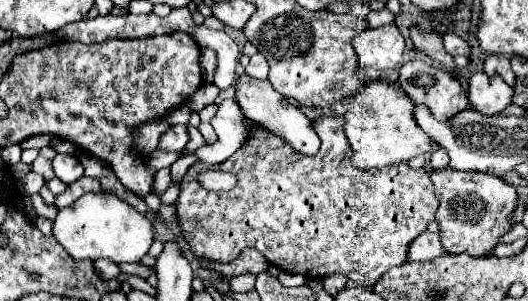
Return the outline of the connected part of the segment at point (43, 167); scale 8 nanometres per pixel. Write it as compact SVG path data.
M38 156L38 158L32 162L32 170L34 170L36 174L40 174L40 176L44 178L44 182L50 182L50 180L54 178L52 162L46 160L46 158L42 158L42 156Z

